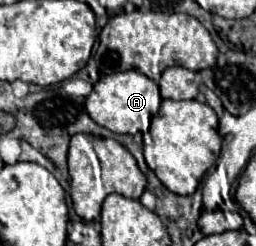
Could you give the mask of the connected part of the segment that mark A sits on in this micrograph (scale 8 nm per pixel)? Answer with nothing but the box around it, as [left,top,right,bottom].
[85,70,161,134]

